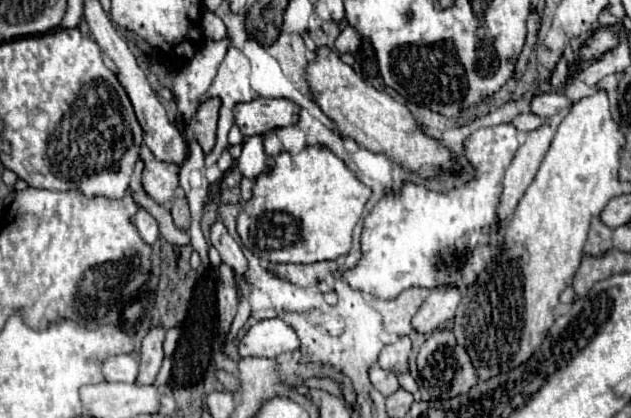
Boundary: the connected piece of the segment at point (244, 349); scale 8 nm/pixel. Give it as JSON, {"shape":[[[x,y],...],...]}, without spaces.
{"shape":[[[280,318],[260,320],[252,324],[238,344],[238,352],[242,358],[246,356],[274,358],[276,354],[286,350],[298,350],[298,336]]]}

